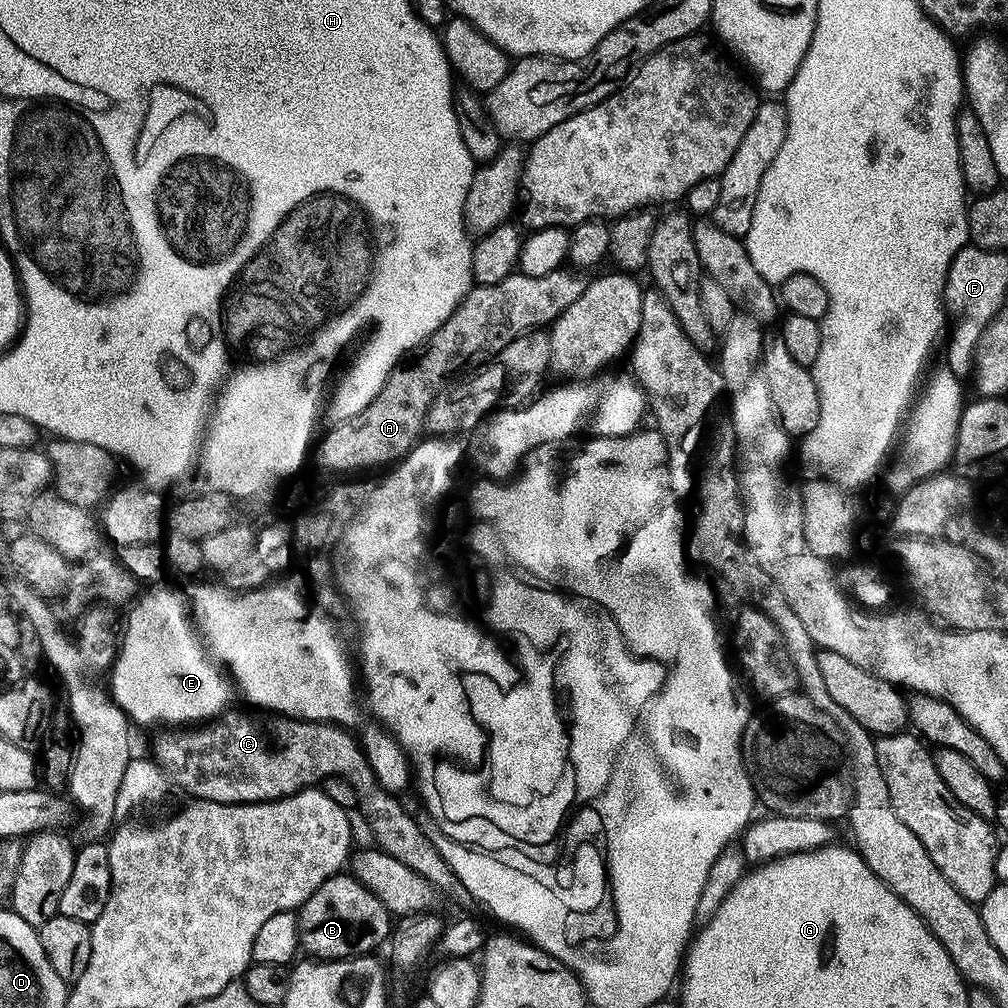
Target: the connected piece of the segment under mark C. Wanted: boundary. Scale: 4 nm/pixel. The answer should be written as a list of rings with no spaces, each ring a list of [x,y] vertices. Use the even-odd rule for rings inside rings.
[[[236,708],[218,716],[214,721],[197,725],[193,728],[172,731],[158,735],[152,744],[152,758],[163,769],[169,783],[180,788],[191,799],[218,802],[219,804],[254,804],[258,801],[277,800],[300,792],[302,789],[315,787],[332,775],[349,782],[354,790],[357,813],[368,820],[371,840],[381,852],[397,858],[403,865],[409,866],[420,874],[435,888],[437,893],[449,896],[456,904],[473,903],[473,898],[458,882],[449,864],[433,846],[416,823],[415,817],[399,801],[400,798],[385,791],[378,783],[363,749],[352,738],[353,733],[341,725],[328,724],[324,721],[298,720],[292,717],[272,714],[240,714]]]

